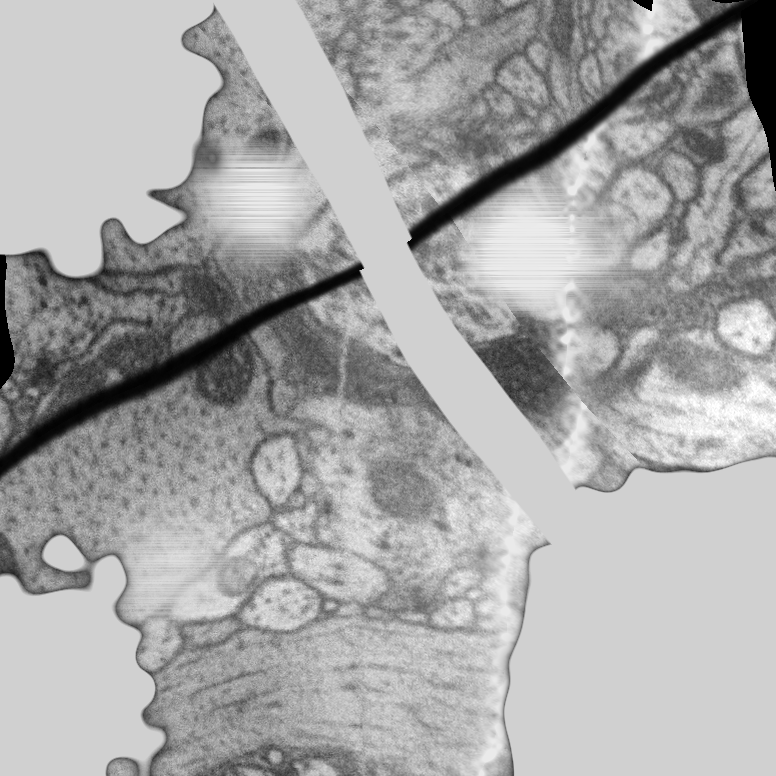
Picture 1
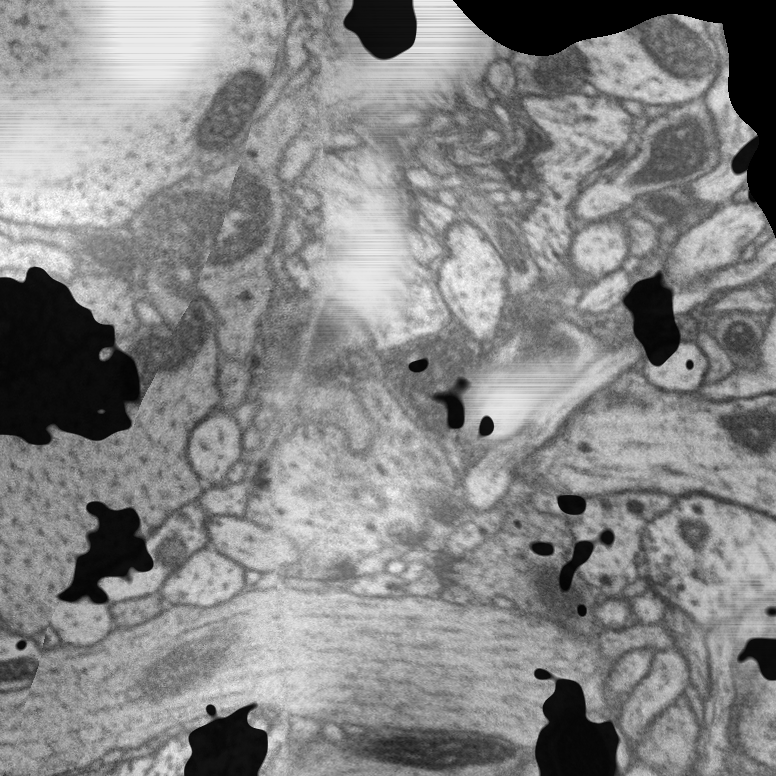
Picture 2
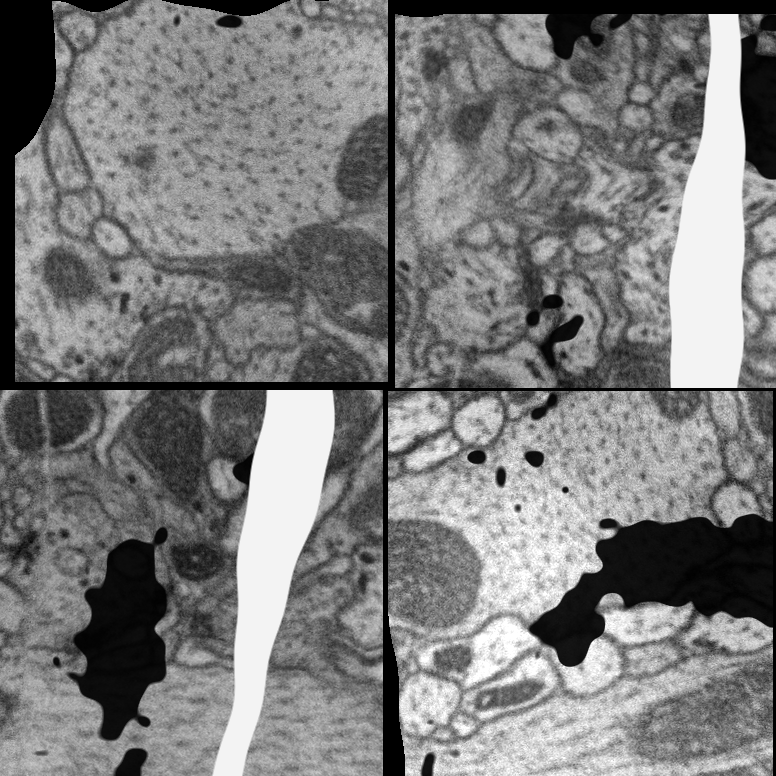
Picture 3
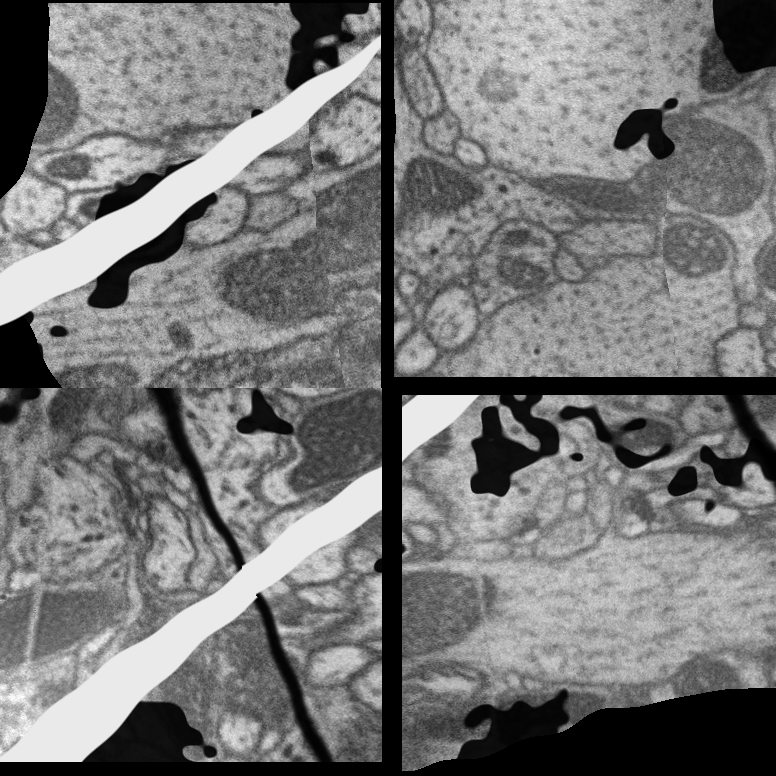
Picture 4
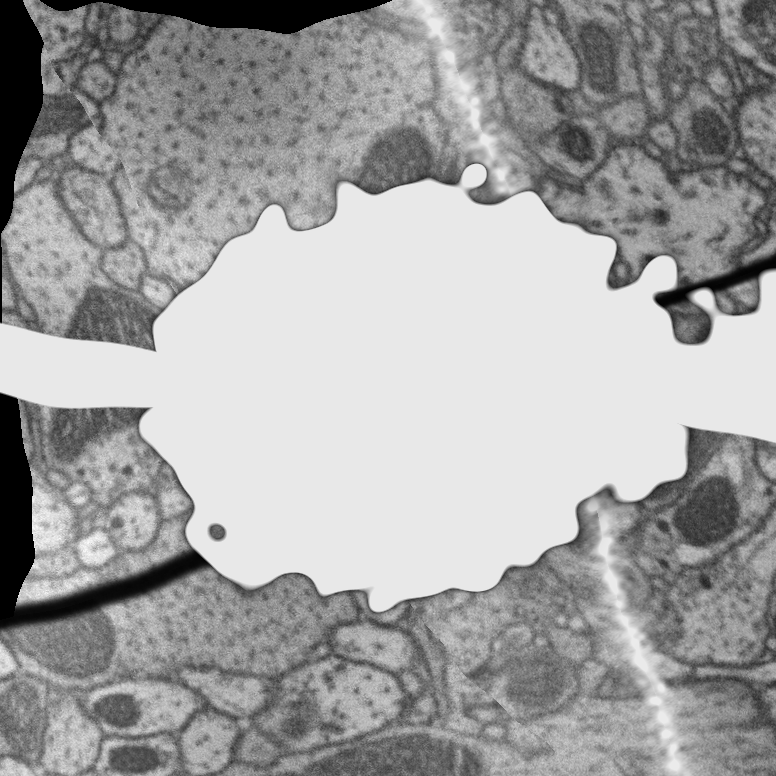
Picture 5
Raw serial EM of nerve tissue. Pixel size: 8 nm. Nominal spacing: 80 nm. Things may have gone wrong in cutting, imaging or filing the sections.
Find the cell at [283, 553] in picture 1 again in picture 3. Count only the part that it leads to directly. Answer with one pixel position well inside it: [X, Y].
[639, 625]

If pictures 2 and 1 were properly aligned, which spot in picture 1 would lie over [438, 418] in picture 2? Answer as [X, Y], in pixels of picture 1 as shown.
[540, 408]

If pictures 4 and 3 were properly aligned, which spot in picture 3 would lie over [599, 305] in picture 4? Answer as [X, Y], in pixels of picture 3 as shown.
[601, 407]

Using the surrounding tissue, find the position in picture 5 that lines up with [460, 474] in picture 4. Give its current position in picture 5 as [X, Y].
[435, 604]

